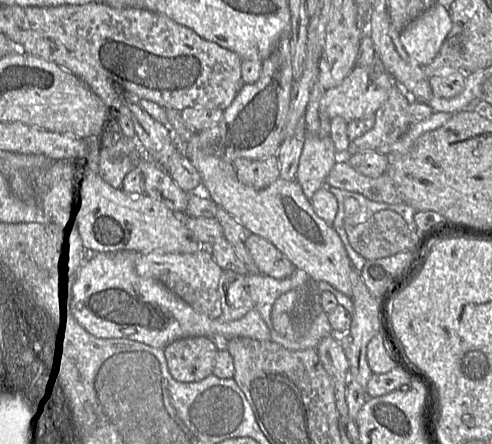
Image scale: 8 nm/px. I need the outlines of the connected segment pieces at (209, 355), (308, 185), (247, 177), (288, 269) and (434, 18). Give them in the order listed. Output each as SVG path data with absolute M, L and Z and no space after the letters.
M208 336L182 337L164 347L168 369L180 382L198 382L210 376L218 351Z
M307 135L299 160L296 180L305 196L311 200L314 193L326 186L326 179L340 159L330 136Z
M276 156L259 160L238 158L233 161L238 179L255 189L264 189L280 178L280 165Z
M250 233L245 246L257 270L275 278L287 278L297 269L270 241Z
M436 3L401 30L400 41L406 53L425 66L437 56L451 27L448 9Z

